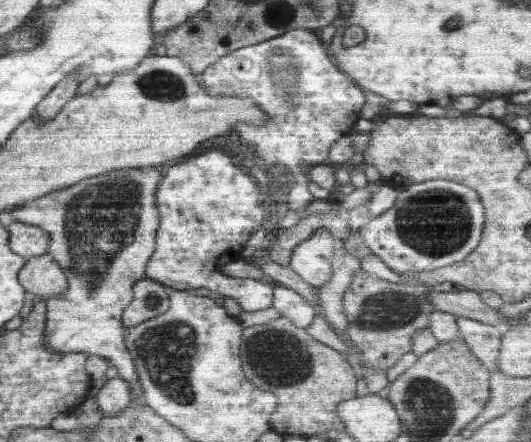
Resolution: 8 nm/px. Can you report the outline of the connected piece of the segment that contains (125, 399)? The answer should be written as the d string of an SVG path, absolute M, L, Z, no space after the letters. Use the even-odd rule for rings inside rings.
M121 377L106 381L102 388L94 396L99 410L103 416L115 416L134 401L133 390L130 384Z

